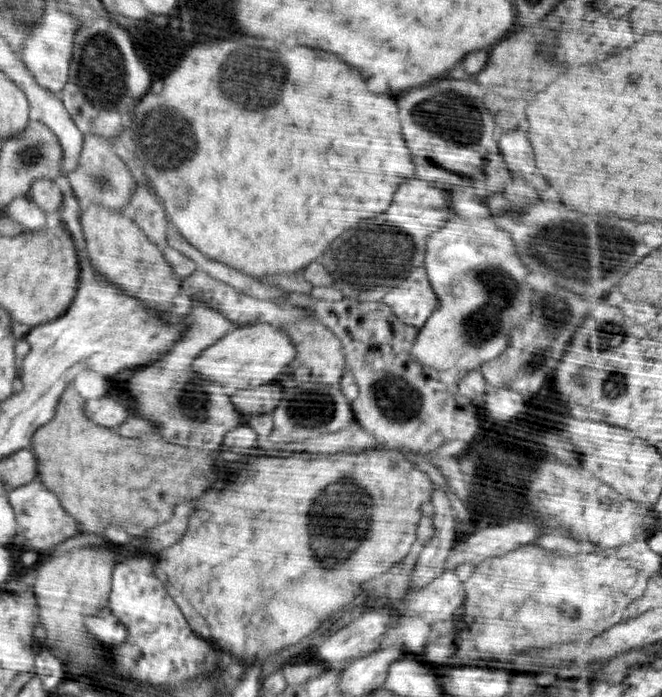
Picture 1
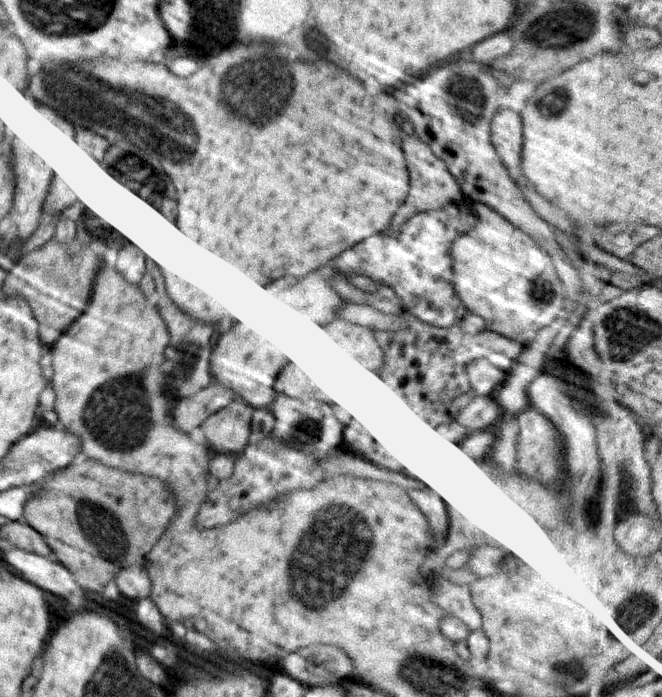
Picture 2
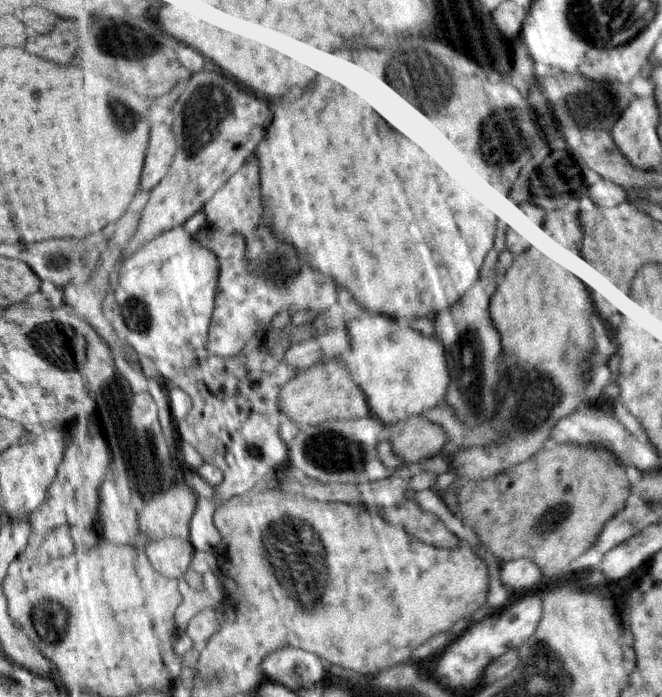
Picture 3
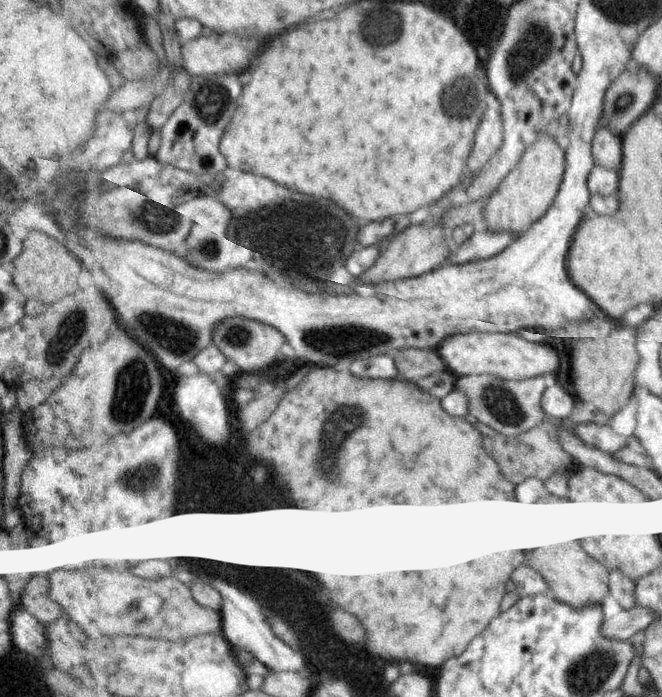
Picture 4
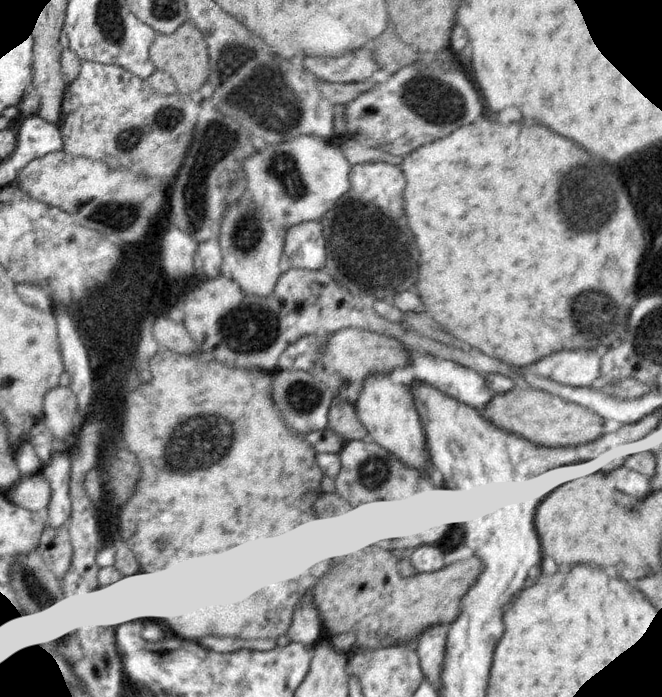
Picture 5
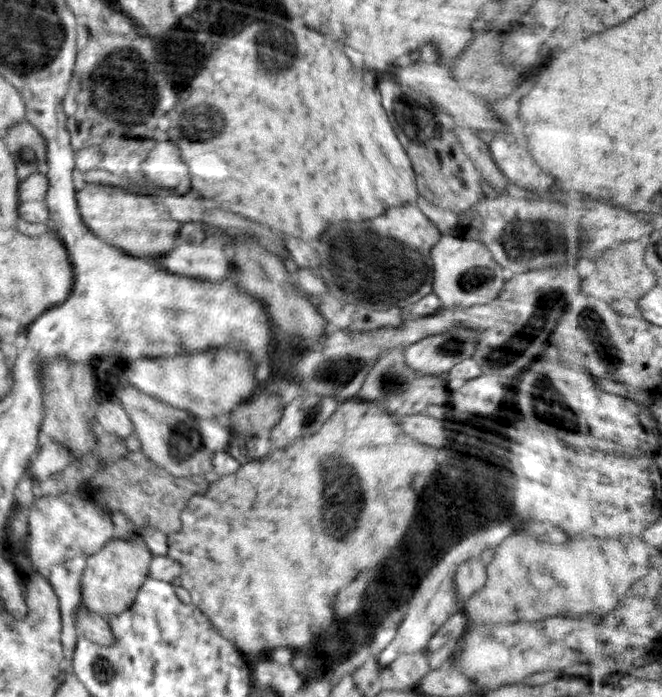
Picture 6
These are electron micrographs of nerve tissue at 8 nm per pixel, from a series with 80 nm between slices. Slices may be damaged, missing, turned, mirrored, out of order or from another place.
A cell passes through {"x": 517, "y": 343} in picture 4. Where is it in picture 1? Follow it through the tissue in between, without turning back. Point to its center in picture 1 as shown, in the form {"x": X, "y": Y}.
{"x": 249, "y": 357}

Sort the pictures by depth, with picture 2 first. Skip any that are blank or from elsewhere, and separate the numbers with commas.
2, 3, 1, 5, 6, 4

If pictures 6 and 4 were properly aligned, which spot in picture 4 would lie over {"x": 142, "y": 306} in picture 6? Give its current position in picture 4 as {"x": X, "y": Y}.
{"x": 502, "y": 293}

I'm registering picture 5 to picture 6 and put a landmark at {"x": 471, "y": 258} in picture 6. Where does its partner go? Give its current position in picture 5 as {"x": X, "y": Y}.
{"x": 313, "y": 164}

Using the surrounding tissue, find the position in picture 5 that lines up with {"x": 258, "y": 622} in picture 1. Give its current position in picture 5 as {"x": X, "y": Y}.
{"x": 162, "y": 548}

